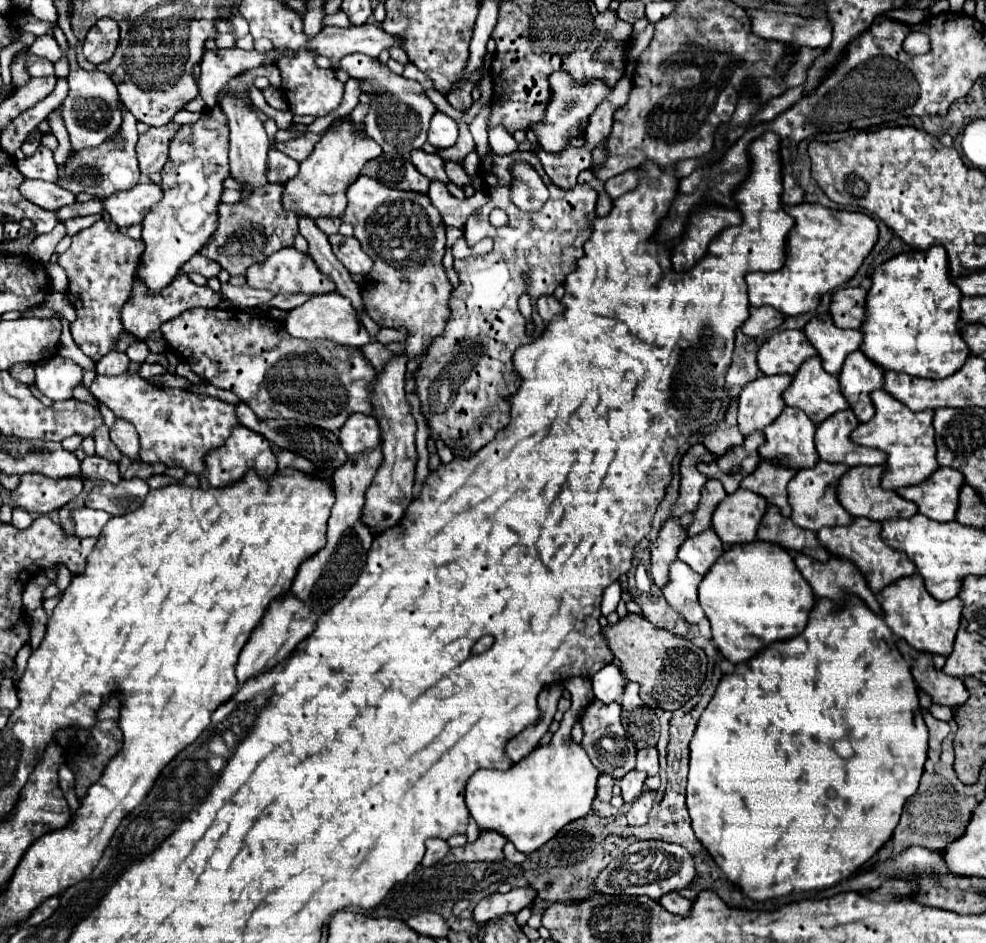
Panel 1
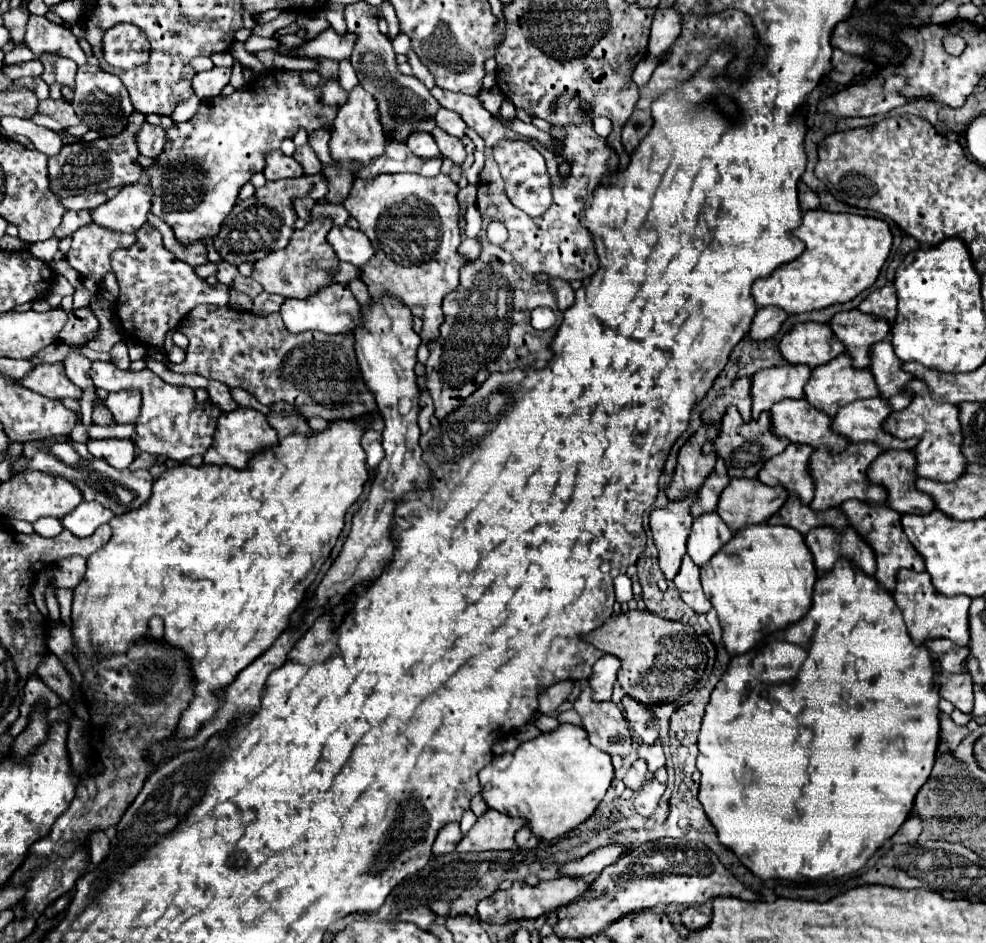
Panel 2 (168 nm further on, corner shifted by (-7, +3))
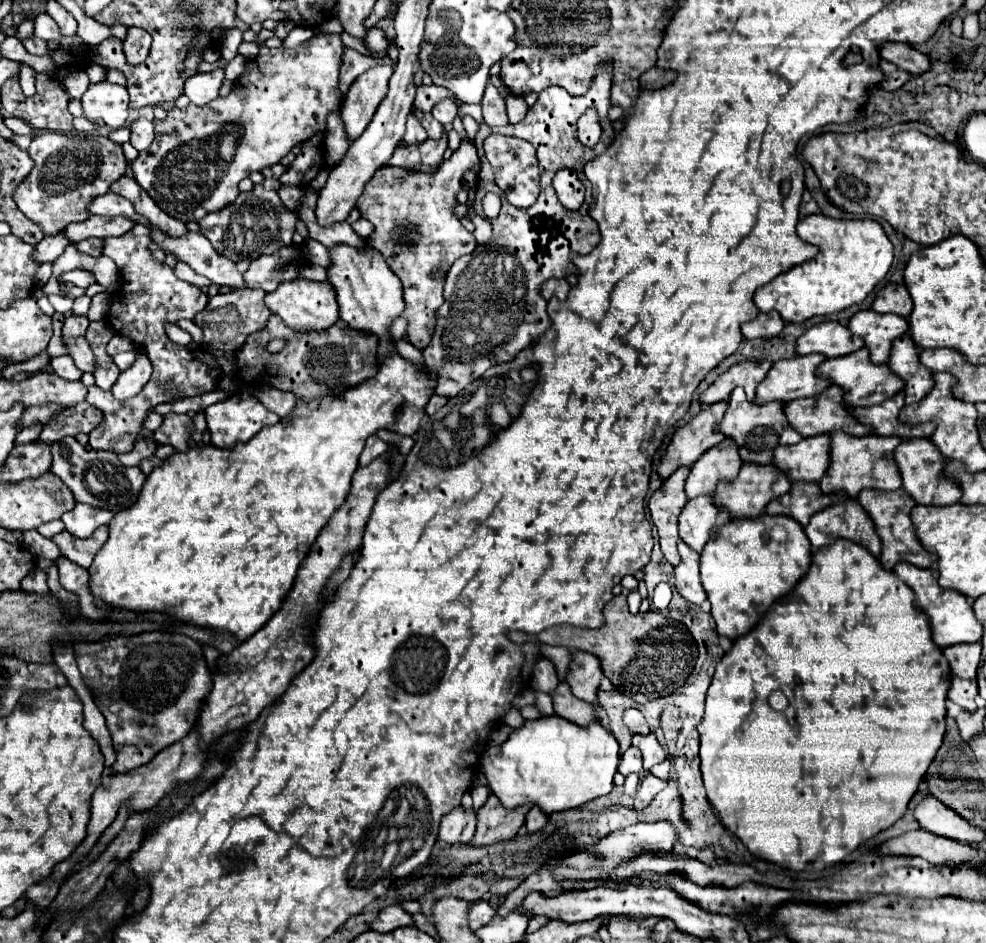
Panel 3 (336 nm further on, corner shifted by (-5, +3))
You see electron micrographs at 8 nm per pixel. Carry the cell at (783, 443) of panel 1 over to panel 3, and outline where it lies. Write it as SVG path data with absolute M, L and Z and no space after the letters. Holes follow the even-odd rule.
M835 384L817 396L799 398L785 404L785 412L787 420L791 420L791 426L803 436L831 434L835 430L843 430L853 436L867 436L871 432L871 428L863 428L863 424L847 416L849 408L843 404L843 390L835 388Z

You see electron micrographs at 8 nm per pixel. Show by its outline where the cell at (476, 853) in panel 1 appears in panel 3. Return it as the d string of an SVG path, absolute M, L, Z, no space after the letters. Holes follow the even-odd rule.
M495 794L477 810L477 832L473 836L473 844L495 844L501 840L511 840L517 836L519 828L525 824L525 816L531 806L507 810L499 804Z

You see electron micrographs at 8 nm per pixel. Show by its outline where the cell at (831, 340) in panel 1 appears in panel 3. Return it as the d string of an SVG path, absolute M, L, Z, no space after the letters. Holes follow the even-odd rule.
M863 310L851 318L849 330L865 340L865 346L871 352L871 362L885 364L891 354L891 340L897 340L907 332L907 318Z

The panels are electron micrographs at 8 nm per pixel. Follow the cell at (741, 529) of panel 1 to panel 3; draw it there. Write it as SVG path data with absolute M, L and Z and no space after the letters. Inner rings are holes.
M743 464L739 474L735 476L735 480L723 480L723 484L719 484L717 492L715 492L715 502L725 506L733 518L747 518L747 516L759 516L763 514L765 506L787 494L791 488L791 480L787 480L787 476L783 476L783 472L779 472L773 464Z

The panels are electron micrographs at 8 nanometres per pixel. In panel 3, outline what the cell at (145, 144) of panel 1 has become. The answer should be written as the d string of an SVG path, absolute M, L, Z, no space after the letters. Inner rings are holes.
M139 118L137 122L133 122L131 126L131 144L135 150L145 150L151 146L151 140L153 140L153 124L145 118Z

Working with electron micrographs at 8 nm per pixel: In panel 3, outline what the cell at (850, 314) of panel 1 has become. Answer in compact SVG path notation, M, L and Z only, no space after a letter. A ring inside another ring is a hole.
M887 284L877 292L877 298L873 302L873 310L881 314L899 314L909 316L911 314L911 296L907 292L905 284Z

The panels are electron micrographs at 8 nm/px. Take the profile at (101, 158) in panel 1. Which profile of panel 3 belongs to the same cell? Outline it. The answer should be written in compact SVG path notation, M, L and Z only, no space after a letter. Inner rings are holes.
M39 134L33 138L27 154L33 160L33 170L13 192L13 198L19 210L43 228L45 236L55 236L71 222L77 222L77 218L87 218L87 204L91 204L95 196L103 196L111 182L121 178L129 166L119 144L103 136L87 134Z

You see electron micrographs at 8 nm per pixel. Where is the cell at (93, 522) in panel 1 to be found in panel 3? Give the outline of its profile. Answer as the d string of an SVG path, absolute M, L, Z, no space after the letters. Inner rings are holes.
M75 504L71 512L65 512L61 516L61 520L65 522L65 530L69 530L77 538L91 536L99 526L109 524L111 518L113 518L111 512L89 504Z

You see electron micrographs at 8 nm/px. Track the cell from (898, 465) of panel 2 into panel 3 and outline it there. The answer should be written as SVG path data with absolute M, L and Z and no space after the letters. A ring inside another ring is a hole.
M903 440L895 450L895 462L903 478L903 488L913 496L917 504L949 506L959 502L959 486L955 484L955 480L947 480L947 476L943 476L947 460L939 456L939 450L935 450L935 444L931 444L931 440Z

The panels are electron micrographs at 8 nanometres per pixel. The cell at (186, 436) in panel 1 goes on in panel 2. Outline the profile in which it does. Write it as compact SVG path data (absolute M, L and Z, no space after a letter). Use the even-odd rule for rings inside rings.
M93 362L91 378L97 388L107 392L121 392L121 390L137 390L143 396L143 412L141 420L137 422L137 446L141 452L153 456L167 456L173 460L187 460L191 456L203 456L213 442L217 432L217 420L221 410L211 402L205 400L199 404L195 400L193 388L189 386L173 386L163 382L149 370L133 372L133 370L119 370L113 362Z

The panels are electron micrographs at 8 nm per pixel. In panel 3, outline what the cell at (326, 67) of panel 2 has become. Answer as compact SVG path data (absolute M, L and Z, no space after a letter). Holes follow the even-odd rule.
M317 34L317 36L313 36L313 38L307 40L307 42L303 42L303 44L297 46L297 48L285 48L285 46L281 46L281 48L273 48L273 50L271 50L271 48L267 48L267 46L261 46L261 48L259 48L259 56L247 62L245 72L235 80L233 90L231 90L231 94L229 94L227 98L217 98L217 100L213 100L213 102L209 102L209 104L205 104L205 106L195 106L195 104L189 104L187 108L171 106L171 108L169 108L169 116L167 116L165 120L155 120L155 122L153 122L153 124L155 124L155 140L153 140L153 144L151 144L147 150L143 150L143 152L131 162L131 170L133 170L135 180L139 182L139 186L141 186L143 190L149 192L149 196L155 200L155 204L157 204L163 212L167 212L169 216L173 216L173 218L177 218L177 220L183 220L183 222L189 222L189 220L195 220L195 222L197 222L197 220L203 218L207 212L215 212L215 210L225 208L227 204L231 204L231 202L239 196L239 188L237 188L239 182L241 182L243 178L247 178L253 170L263 170L263 168L267 168L267 166L277 164L285 154L289 154L289 150L291 150L295 144L305 142L305 140L311 138L315 132L325 132L325 118L327 118L327 114L339 108L337 78L339 78L339 68L341 68L341 62L343 62L343 50L345 50L345 44L341 42L341 36L339 36L339 34ZM229 126L239 126L241 132L235 132L235 130L231 130ZM227 132L233 132L237 138L235 138L235 140L225 140L225 138L229 138ZM227 146L231 146L231 152L225 150Z

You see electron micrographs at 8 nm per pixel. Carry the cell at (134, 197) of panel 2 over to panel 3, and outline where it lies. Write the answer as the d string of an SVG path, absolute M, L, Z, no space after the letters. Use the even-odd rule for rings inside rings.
M91 216L85 222L69 224L65 228L65 236L71 244L77 244L79 240L87 238L109 238L109 236L123 236L133 228L133 222L127 218L103 218L103 216Z

